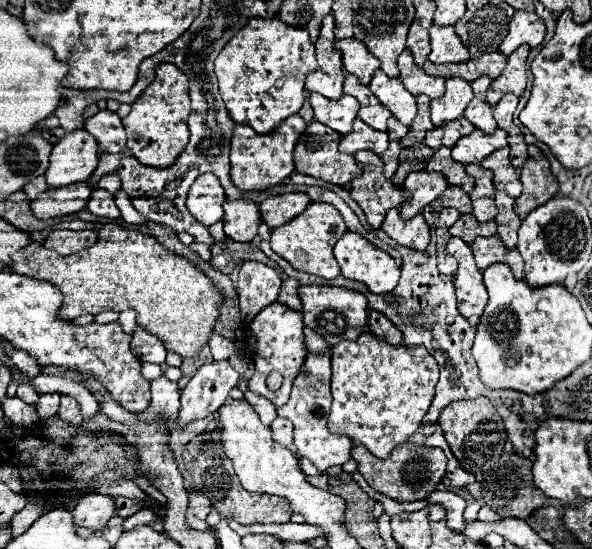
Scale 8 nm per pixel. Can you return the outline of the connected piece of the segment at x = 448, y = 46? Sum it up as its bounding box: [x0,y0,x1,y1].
[429,24,469,64]

